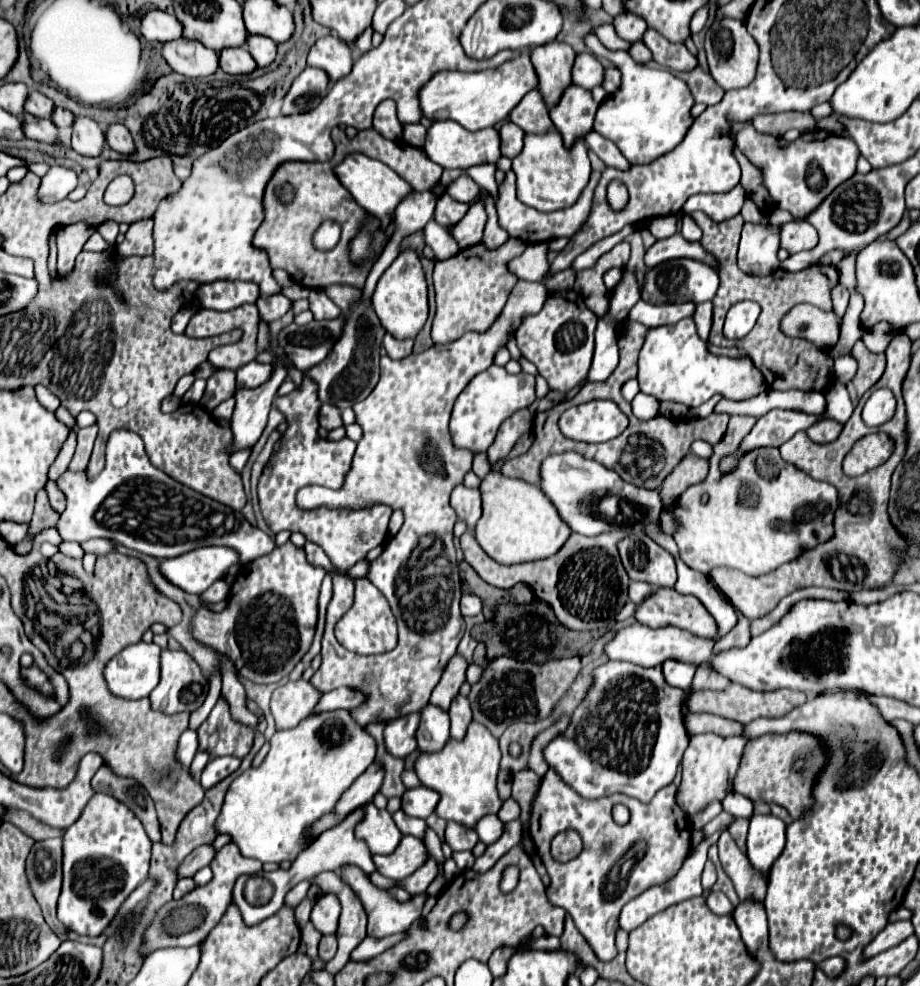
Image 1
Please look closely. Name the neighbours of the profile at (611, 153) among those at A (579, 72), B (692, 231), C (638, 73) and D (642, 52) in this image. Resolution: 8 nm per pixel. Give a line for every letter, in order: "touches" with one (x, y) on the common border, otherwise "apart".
A: apart
B: apart
C: touches (615, 145)
D: apart

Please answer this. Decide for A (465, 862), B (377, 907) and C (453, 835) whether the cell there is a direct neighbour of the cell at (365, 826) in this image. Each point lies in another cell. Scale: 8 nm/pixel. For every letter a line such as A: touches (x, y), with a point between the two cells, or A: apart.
A: apart
B: apart
C: apart

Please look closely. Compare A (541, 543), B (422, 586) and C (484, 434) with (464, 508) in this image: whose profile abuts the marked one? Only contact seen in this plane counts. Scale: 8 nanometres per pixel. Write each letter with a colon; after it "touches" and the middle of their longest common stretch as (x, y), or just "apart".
A: touches (481, 509)
B: touches (451, 504)
C: apart

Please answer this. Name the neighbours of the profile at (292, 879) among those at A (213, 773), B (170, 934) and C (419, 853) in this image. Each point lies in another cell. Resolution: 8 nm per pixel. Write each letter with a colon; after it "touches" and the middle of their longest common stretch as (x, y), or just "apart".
A: apart
B: touches (234, 883)
C: touches (374, 863)

